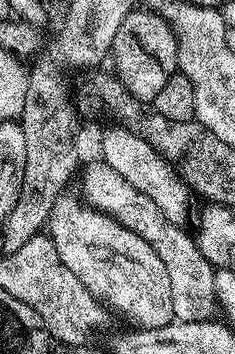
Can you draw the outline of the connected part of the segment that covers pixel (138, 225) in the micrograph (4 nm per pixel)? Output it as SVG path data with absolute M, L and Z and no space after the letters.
M98 163L86 177L87 204L95 209L108 213L122 227L134 231L166 263L166 275L170 275L170 300L174 302L174 318L177 321L211 321L217 316L218 302L214 291L214 275L216 269L198 251L193 234L183 233L177 222L166 219L162 211L158 211L158 203L150 199L150 195L142 195L142 191L134 191L114 167Z

